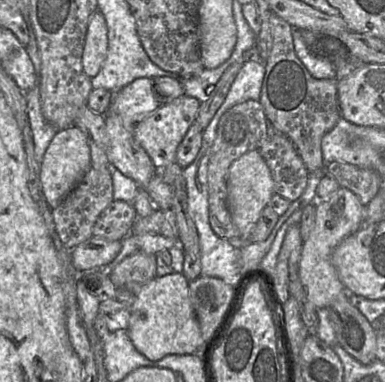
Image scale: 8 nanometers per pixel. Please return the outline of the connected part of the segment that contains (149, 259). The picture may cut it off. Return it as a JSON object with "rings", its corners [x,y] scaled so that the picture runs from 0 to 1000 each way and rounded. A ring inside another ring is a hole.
{"rings":[[[353,657],[309,688],[283,725],[301,754],[353,772],[374,746],[405,728],[405,702],[405,665]]]}

